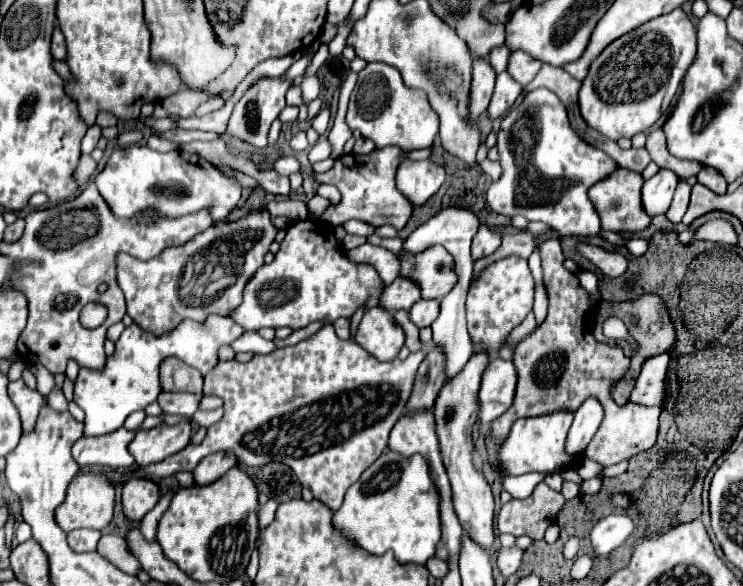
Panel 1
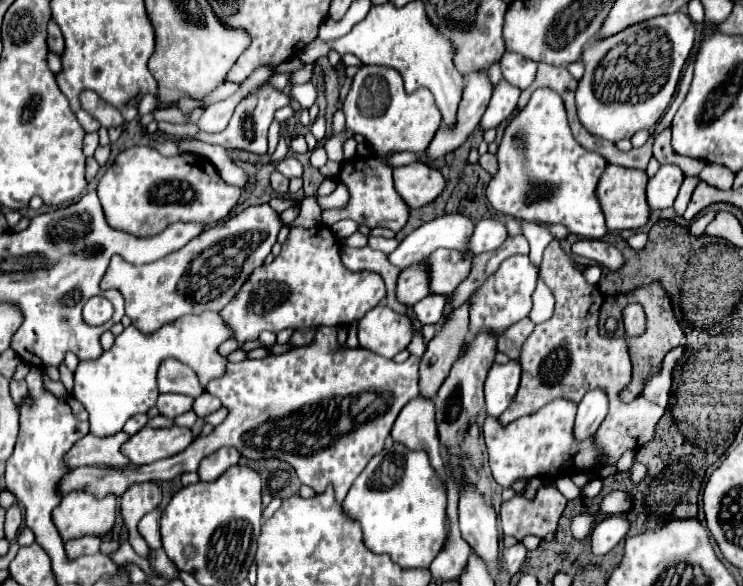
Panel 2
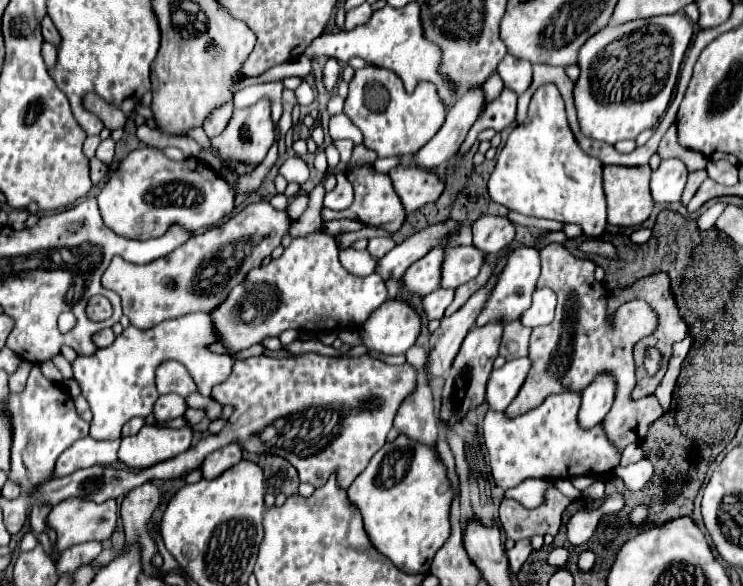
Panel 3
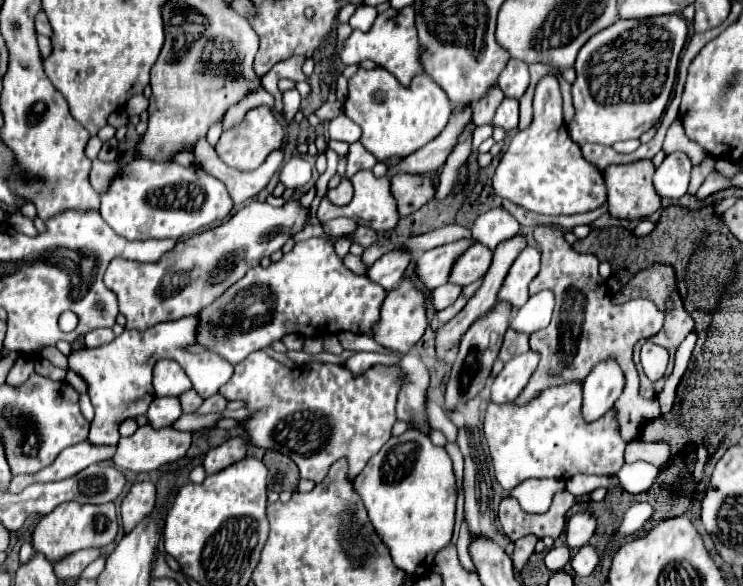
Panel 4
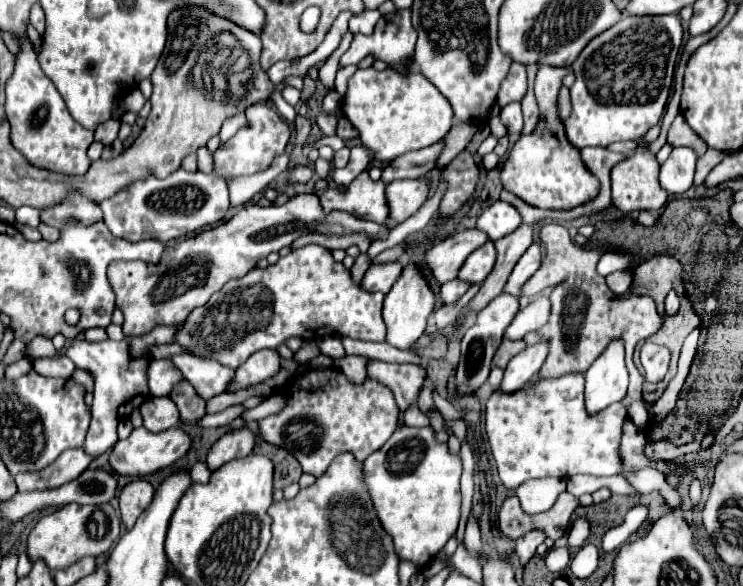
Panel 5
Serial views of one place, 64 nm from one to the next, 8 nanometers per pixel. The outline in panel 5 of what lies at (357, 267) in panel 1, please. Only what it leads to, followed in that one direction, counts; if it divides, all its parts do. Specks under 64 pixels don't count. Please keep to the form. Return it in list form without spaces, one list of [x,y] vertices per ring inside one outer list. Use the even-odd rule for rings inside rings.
[[[310,244],[290,252],[288,256],[280,258],[276,264],[264,270],[252,268],[246,276],[224,284],[224,288],[220,288],[210,296],[208,304],[198,306],[190,312],[190,316],[176,330],[174,342],[186,348],[188,354],[192,356],[216,360],[232,370],[244,364],[250,354],[264,348],[278,348],[292,336],[298,336],[302,340],[318,340],[328,334],[338,334],[342,338],[352,338],[352,340],[386,342],[386,326],[382,320],[382,300],[384,300],[384,294],[380,292],[368,294],[360,286],[356,286],[350,280],[350,270],[346,270],[342,262],[334,262],[330,250]]]

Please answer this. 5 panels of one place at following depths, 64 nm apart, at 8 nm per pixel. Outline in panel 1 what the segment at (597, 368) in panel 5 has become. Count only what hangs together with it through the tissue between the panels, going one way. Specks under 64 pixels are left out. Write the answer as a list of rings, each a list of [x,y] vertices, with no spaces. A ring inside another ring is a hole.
[[[586,398],[584,404],[574,412],[574,422],[570,426],[568,432],[568,454],[582,454],[588,446],[588,442],[592,440],[592,436],[596,434],[600,422],[604,416],[604,408],[596,398]]]

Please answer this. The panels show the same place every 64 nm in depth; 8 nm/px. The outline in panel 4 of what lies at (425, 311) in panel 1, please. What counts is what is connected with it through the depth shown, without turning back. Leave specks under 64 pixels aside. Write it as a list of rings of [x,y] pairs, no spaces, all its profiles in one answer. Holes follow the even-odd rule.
[[[448,282],[448,284],[444,284],[432,292],[432,306],[436,310],[444,310],[446,306],[450,306],[460,296],[460,292],[462,292],[462,286]]]

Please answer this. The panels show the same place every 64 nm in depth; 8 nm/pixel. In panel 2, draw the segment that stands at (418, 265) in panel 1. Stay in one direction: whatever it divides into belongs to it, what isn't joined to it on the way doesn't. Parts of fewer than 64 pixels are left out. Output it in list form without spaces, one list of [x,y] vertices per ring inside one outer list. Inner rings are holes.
[[[444,248],[432,252],[426,258],[430,268],[430,292],[452,294],[454,288],[468,278],[468,272],[472,270],[472,258],[472,254],[460,256],[460,252]]]

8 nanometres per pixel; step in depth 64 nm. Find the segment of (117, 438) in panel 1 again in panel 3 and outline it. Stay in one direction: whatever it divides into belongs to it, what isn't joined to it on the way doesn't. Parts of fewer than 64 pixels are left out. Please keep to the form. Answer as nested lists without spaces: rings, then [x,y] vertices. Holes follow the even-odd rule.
[[[90,436],[78,440],[76,444],[72,444],[68,450],[64,450],[54,466],[52,478],[60,478],[60,476],[68,476],[80,468],[86,466],[94,466],[94,464],[112,464],[118,460],[116,452],[118,452],[118,444],[120,440],[92,440]]]

